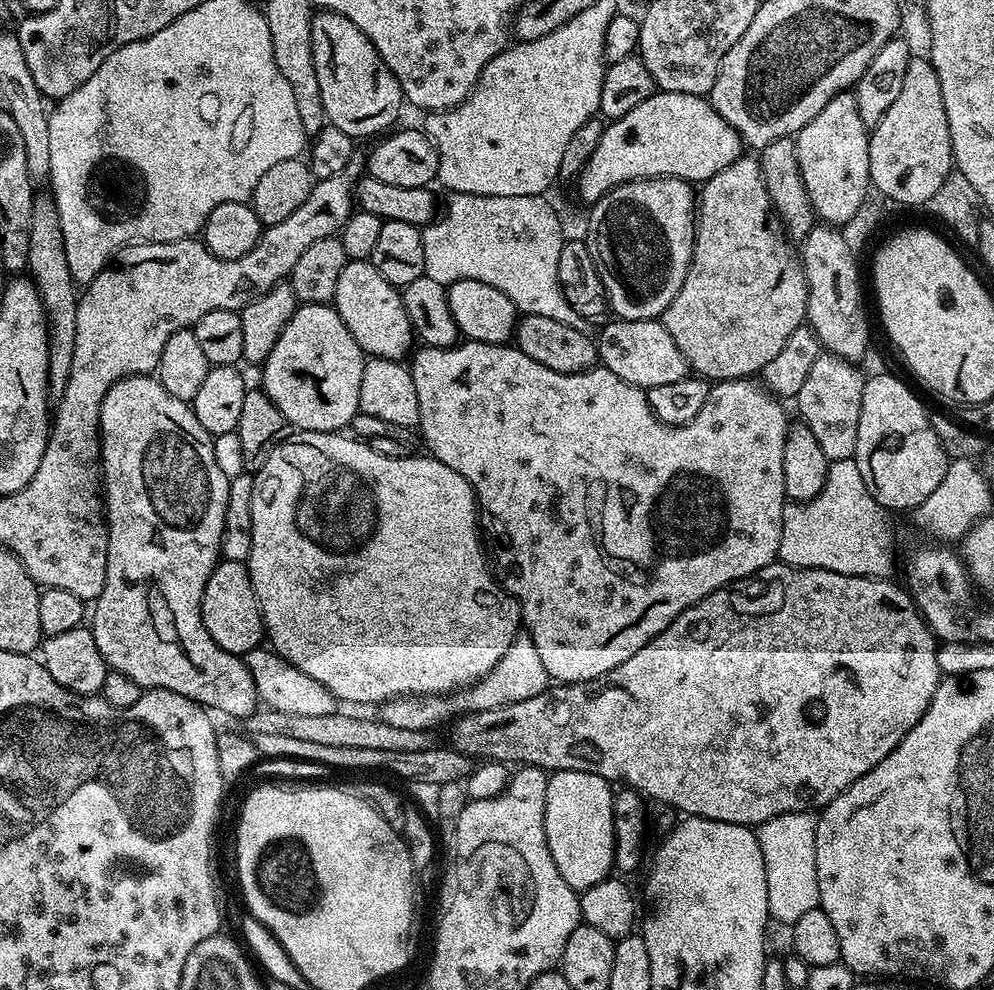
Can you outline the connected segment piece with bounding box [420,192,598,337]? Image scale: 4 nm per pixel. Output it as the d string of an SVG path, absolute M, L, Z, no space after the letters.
M454 192L447 198L442 211L423 225L420 234L424 275L445 286L459 280L486 282L486 286L502 290L514 302L517 313L554 318L587 336L597 335L597 325L582 318L566 302L560 289L558 254L562 254L566 233L560 229L560 216L552 209L547 195L483 196Z

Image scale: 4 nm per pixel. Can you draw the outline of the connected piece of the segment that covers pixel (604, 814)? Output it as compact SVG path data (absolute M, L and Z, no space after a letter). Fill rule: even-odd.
M553 772L546 786L546 842L558 866L558 874L566 878L566 886L582 893L590 886L609 879L614 872L613 785L606 778L589 772Z

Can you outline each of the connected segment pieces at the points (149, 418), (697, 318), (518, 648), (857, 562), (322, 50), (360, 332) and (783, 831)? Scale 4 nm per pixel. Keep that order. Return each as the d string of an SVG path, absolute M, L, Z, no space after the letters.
M152 374L123 376L118 382L114 382L114 386L110 386L110 390L106 390L106 396L100 403L99 434L102 495L108 521L108 553L106 554L106 586L102 586L102 594L94 602L93 608L96 609L93 612L91 609L90 612L90 627L94 634L94 643L98 646L98 654L102 654L102 658L107 662L111 671L126 674L126 678L134 678L134 682L138 682L142 690L149 688L174 690L174 694L182 694L213 713L225 712L228 716L247 718L258 708L254 680L250 678L250 672L241 657L222 650L222 646L218 646L218 642L210 638L200 613L206 582L221 559L220 543L226 526L226 502L230 479L226 474L222 474L222 470L218 470L218 461L214 458L214 446L212 445L213 436L205 430L202 422L198 422L191 403L174 398L174 394L165 390L160 385L159 379Z
M741 155L726 170L718 170L714 178L703 181L701 188L704 189L699 189L696 202L692 261L682 290L666 306L662 323L695 375L709 382L752 378L763 373L766 362L771 362L786 346L786 338L805 323L808 283L804 265L774 215L759 159Z
M517 634L510 650L502 654L502 662L498 662L498 666L494 666L494 670L490 670L490 674L477 684L446 696L398 696L394 700L385 700L379 705L378 718L390 726L398 726L398 730L427 732L436 730L439 724L447 725L461 714L498 710L507 704L526 702L526 698L534 698L534 694L542 694L548 687L550 678L534 642L526 634Z
M855 459L833 460L826 482L812 500L792 502L784 509L779 559L795 568L821 568L851 576L888 578L892 572L889 513L866 490Z
M323 10L313 15L312 57L314 70L318 70L318 86L322 90L327 123L338 126L338 130L354 138L379 137L393 127L391 124L400 116L400 104L405 103L404 91L386 62L382 62L378 50L374 50L370 37L362 34L350 18Z
M368 260L348 261L338 277L334 307L365 357L403 361L413 351L414 333L410 318L406 318L401 289L386 282Z
M783 812L781 816L775 816L766 821L765 824L759 825L755 829L758 842L762 846L762 858L766 866L766 886L768 887L768 914L773 921L781 920L785 926L791 926L806 914L806 910L814 910L820 902L820 891L818 890L818 870L816 869L816 816L812 812Z

